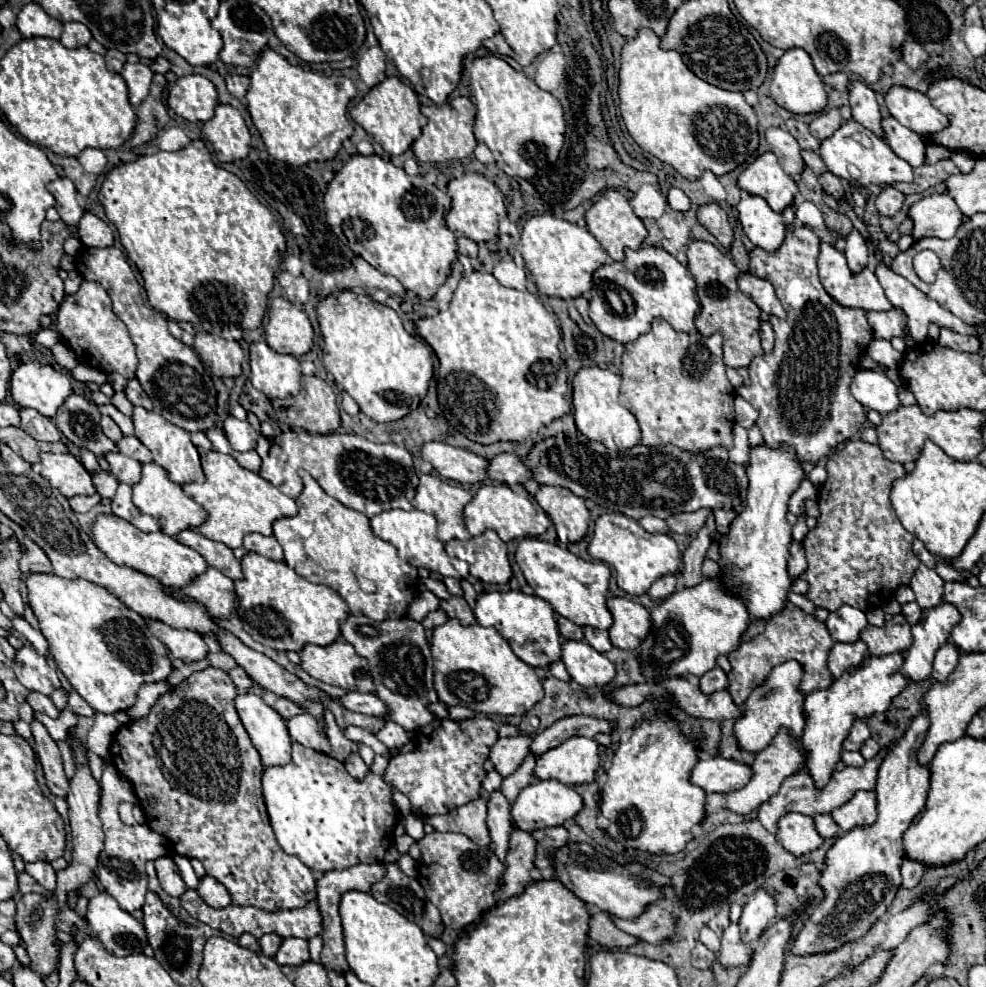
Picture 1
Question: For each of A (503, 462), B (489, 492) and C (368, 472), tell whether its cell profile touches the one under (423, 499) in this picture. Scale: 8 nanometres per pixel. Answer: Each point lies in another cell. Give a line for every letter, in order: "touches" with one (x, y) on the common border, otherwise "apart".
A: apart
B: touches (463, 517)
C: touches (415, 492)

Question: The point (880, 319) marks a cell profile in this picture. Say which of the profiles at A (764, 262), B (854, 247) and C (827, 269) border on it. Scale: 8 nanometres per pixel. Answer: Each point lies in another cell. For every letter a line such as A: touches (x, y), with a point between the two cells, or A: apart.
A: touches (869, 324)
B: apart
C: touches (880, 310)

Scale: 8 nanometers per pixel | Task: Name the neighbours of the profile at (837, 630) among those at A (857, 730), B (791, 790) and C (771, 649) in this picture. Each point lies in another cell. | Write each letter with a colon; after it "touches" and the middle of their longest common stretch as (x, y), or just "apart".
A: apart
B: apart
C: touches (829, 632)

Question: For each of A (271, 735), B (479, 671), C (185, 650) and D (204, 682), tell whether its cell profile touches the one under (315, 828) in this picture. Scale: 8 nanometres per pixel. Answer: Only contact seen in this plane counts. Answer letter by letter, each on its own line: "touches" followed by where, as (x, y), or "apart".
A: touches (289, 760)
B: apart
C: apart
D: touches (273, 830)

